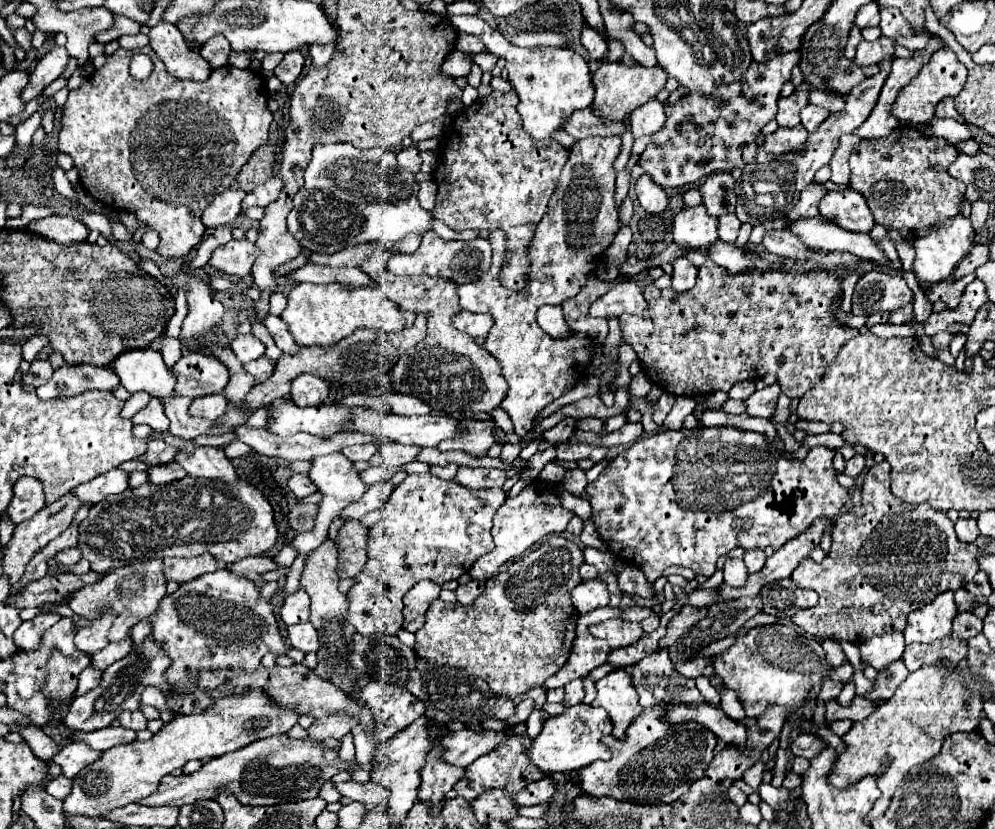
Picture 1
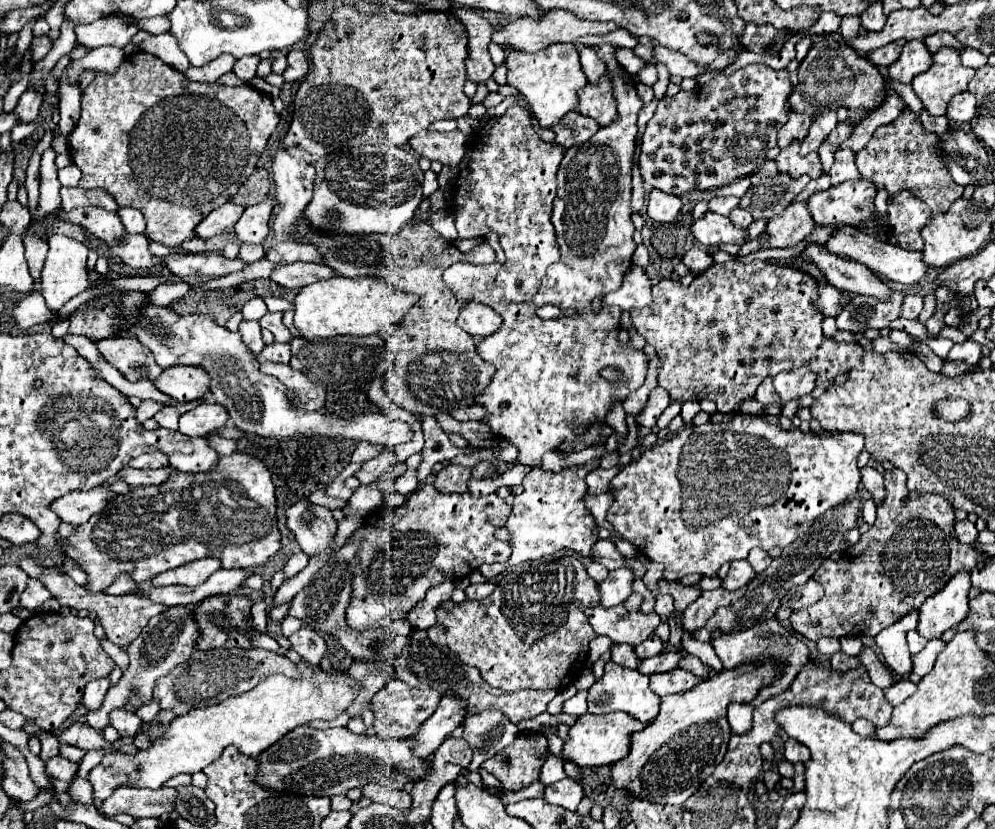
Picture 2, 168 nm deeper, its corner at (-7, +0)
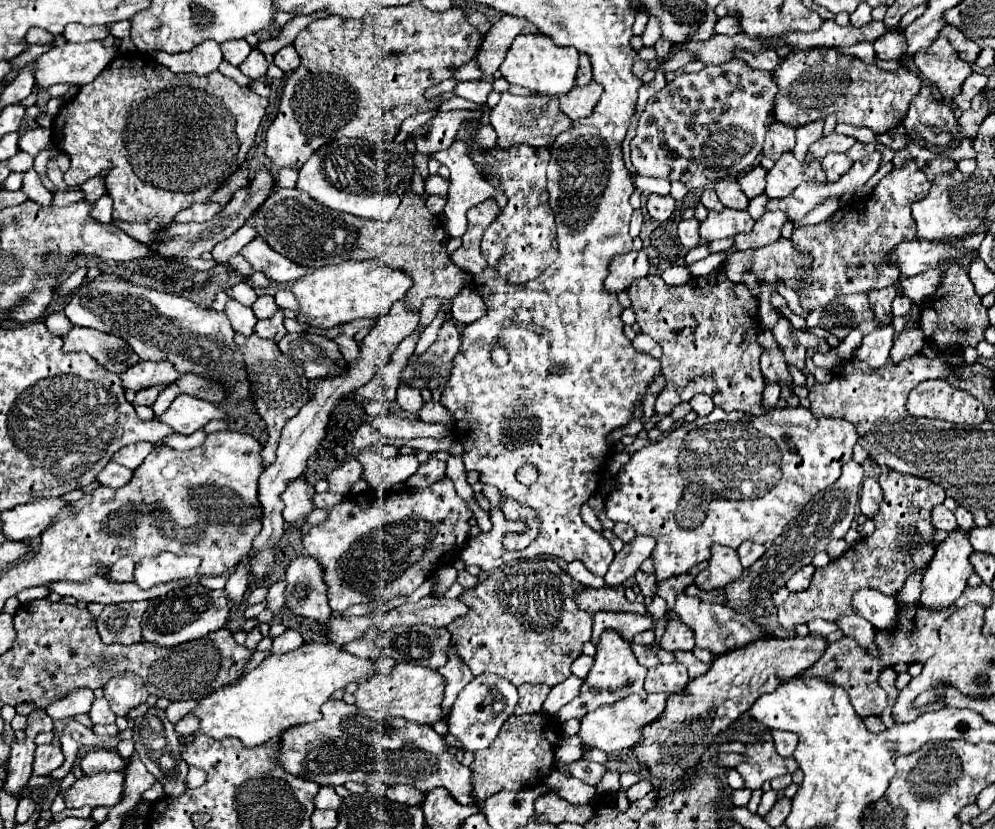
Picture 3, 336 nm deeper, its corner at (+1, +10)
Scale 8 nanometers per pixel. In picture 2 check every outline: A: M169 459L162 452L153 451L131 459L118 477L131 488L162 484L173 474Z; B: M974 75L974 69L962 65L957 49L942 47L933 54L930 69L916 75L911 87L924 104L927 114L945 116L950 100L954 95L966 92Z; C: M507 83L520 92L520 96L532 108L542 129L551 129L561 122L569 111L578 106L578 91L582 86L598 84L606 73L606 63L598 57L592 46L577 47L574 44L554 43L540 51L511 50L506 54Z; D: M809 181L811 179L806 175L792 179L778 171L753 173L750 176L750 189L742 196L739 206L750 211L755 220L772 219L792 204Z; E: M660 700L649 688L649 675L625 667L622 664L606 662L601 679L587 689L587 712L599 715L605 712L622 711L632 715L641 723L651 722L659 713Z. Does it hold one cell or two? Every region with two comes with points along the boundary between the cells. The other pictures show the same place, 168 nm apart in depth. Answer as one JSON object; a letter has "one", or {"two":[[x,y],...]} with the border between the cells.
{"A":{"two":[[128,466],[153,469],[168,466]]},"B":"one","C":{"two":[[578,47],[576,50],[579,55],[581,69],[588,82]]},"D":"one","E":"one"}

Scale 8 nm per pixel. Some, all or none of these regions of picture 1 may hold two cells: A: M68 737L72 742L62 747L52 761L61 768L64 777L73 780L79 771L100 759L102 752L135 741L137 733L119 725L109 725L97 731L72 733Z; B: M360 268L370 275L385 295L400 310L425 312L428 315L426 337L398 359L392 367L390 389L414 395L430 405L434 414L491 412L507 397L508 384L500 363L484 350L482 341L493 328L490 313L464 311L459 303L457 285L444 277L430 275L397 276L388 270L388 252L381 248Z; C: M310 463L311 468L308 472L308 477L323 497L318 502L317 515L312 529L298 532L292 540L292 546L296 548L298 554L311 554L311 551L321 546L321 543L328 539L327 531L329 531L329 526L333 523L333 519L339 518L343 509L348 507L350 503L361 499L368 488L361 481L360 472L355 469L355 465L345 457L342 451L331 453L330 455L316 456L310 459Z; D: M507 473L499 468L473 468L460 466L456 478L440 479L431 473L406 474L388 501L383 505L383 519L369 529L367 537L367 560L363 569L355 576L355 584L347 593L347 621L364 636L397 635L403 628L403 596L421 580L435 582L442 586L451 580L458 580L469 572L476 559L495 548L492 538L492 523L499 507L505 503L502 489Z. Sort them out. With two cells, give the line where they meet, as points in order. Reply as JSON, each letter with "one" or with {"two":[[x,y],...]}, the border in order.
{"A":{"two":[[72,741],[79,740],[101,752]]},"B":{"two":[[463,309],[453,319],[452,324],[458,330],[467,332],[481,341]]},"C":"one","D":{"two":[[455,479],[471,487],[501,487]]}}

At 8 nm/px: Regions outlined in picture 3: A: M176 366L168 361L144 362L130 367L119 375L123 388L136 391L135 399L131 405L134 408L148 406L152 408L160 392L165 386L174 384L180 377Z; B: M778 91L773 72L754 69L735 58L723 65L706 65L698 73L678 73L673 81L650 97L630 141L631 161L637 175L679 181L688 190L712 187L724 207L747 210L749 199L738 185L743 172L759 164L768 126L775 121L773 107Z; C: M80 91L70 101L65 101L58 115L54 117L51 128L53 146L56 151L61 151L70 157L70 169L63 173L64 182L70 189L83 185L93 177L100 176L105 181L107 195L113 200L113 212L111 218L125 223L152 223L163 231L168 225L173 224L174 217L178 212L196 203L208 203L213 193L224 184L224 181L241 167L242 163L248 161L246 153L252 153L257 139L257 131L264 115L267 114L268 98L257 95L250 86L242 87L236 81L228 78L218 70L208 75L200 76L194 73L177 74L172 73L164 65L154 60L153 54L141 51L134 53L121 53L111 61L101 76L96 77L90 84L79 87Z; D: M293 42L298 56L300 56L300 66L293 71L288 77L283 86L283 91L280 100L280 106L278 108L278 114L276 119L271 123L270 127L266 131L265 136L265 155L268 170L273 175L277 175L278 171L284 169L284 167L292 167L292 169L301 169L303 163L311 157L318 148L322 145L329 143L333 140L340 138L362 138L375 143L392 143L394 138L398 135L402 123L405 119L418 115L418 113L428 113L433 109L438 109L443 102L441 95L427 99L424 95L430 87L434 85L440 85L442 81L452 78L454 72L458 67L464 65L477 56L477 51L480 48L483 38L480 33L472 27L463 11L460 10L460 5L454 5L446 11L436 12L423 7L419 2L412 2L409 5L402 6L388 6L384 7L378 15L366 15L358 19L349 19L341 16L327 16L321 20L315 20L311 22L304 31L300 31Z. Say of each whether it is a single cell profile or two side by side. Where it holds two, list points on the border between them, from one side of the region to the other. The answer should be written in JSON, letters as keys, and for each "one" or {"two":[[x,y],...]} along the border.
{"A":{"two":[[164,386],[155,384],[140,388],[136,392]]},"B":{"two":[[736,182],[733,179],[719,178],[710,185]]},"C":"one","D":"one"}

